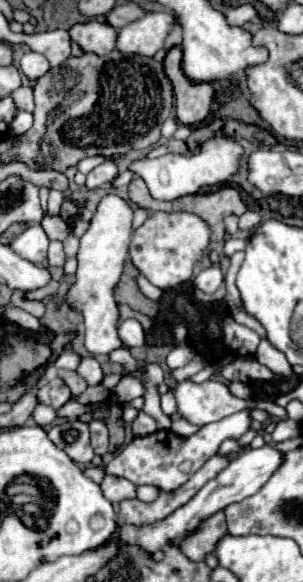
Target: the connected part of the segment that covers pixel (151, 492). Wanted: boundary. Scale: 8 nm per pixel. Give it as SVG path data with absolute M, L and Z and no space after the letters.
M141 485L137 487L137 499L143 501L143 503L153 503L159 495L159 489L157 487L151 487L151 485Z

